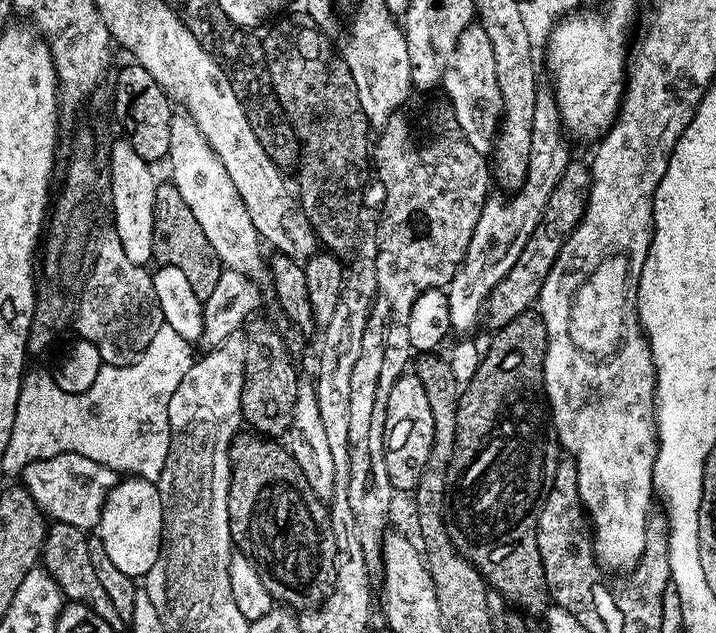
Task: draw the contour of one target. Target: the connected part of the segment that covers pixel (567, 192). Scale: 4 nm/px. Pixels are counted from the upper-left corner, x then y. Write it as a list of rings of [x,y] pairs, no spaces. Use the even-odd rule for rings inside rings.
[[[576,158],[569,159],[566,170],[562,170],[562,178],[554,186],[554,194],[550,194],[550,202],[546,202],[546,210],[542,210],[542,222],[530,234],[530,242],[522,249],[522,255],[518,262],[510,266],[510,274],[498,282],[498,286],[492,288],[488,295],[486,305],[486,324],[492,330],[505,328],[518,314],[529,311],[539,301],[542,282],[546,282],[546,274],[554,266],[562,246],[566,246],[566,238],[570,238],[573,230],[580,225],[582,214],[588,205],[588,195],[591,190],[591,170],[587,163],[584,164]]]

